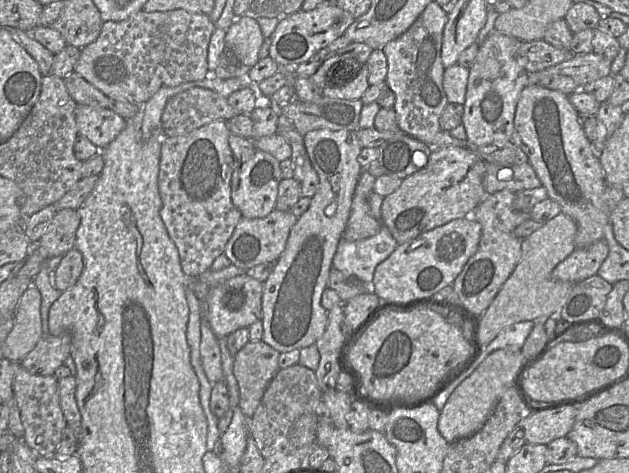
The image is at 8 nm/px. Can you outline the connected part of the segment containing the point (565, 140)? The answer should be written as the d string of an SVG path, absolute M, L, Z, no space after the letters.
M527 84L517 102L511 142L527 155L528 162L547 190L548 197L557 202L561 212L576 223L576 249L585 248L604 239L605 228L610 223L612 211L607 202L607 184L598 154L593 149L592 142L586 137L581 116L569 101L569 96L541 85Z

